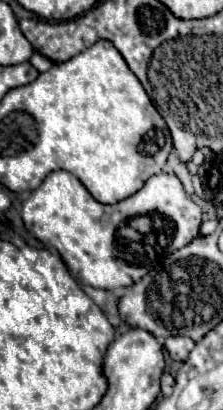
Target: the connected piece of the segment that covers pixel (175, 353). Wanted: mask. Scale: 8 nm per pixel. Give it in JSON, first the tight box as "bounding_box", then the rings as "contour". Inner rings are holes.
{"bounding_box":[165,336,195,362],"contour":[[[171,336],[165,340],[165,348],[173,360],[185,362],[189,358],[189,352],[195,348],[195,342],[187,336]]]}

